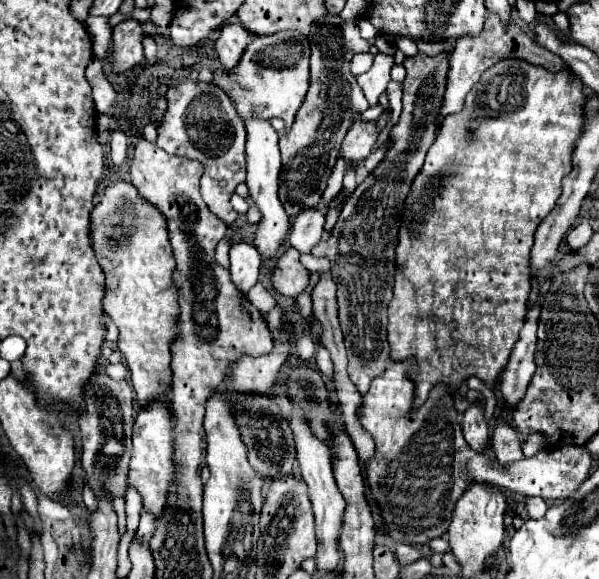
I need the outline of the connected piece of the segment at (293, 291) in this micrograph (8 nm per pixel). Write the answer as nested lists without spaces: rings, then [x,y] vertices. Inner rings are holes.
[[[288,247],[274,269],[272,287],[288,297],[298,297],[310,285],[310,271],[300,263],[298,251]]]

